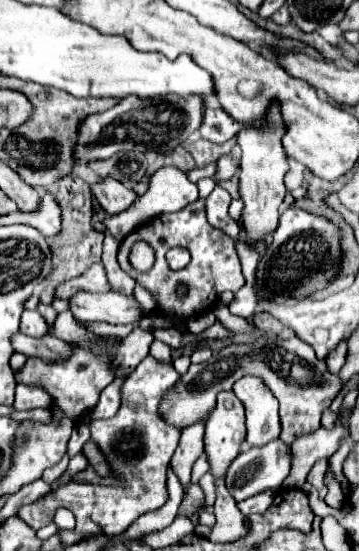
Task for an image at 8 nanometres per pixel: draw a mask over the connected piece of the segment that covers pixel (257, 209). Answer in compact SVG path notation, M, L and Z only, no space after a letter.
M276 102L272 104L268 120L262 128L244 128L238 134L238 144L242 148L242 158L240 158L240 200L244 202L240 222L242 222L242 228L246 232L246 240L250 244L262 242L268 234L272 234L278 228L280 204L282 204L284 194L286 194L284 176L288 172L286 154L284 154L282 144L280 144L282 134L284 134L284 124L282 124Z

